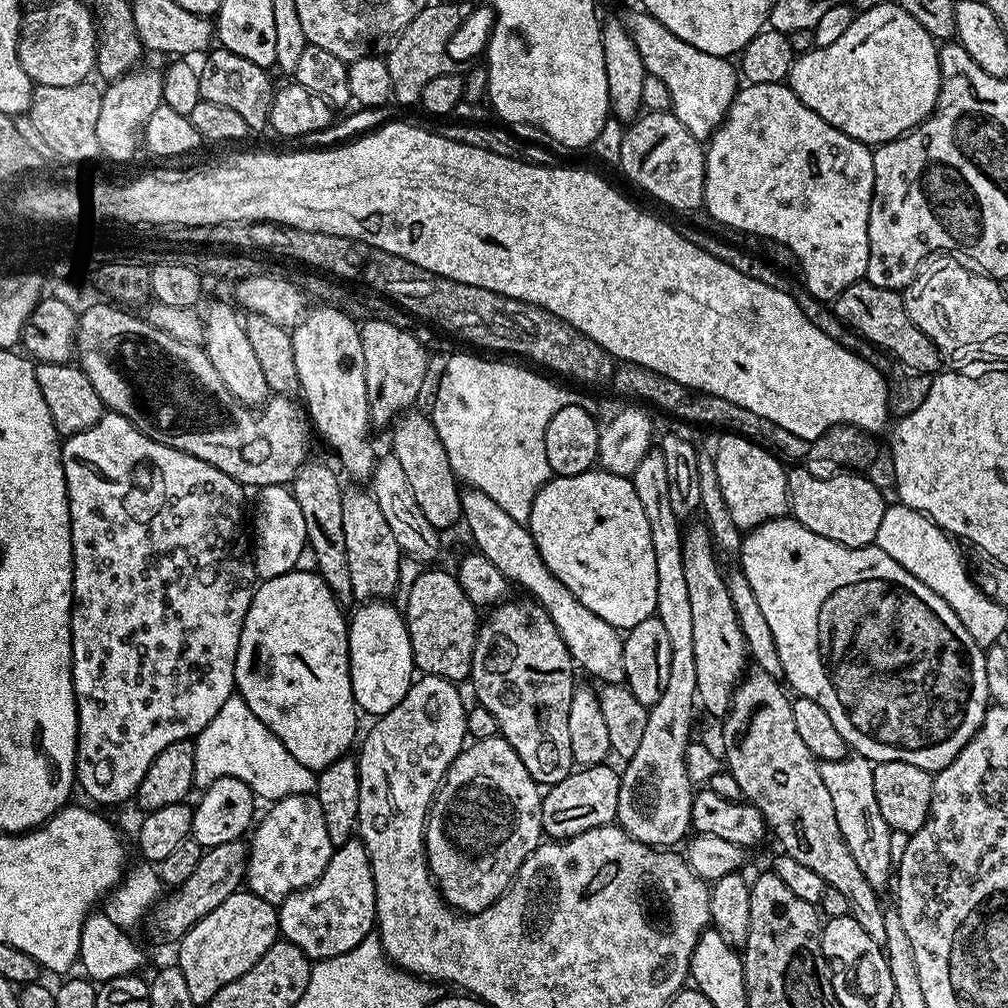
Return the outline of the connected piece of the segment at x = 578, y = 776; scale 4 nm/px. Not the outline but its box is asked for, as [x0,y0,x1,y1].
[540,763,620,841]

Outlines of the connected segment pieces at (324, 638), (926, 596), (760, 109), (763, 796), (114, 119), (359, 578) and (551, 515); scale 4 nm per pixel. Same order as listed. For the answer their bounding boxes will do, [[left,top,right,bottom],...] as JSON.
[[234,570,358,774],[738,518,990,774],[703,83,874,302],[722,667,886,946],[98,67,164,164],[342,486,402,602],[526,470,658,630]]

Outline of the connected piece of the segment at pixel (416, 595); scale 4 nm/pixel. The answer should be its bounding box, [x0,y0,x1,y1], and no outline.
[402,568,478,682]

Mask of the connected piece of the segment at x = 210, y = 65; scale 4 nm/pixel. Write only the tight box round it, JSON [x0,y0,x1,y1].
[199,46,274,130]

